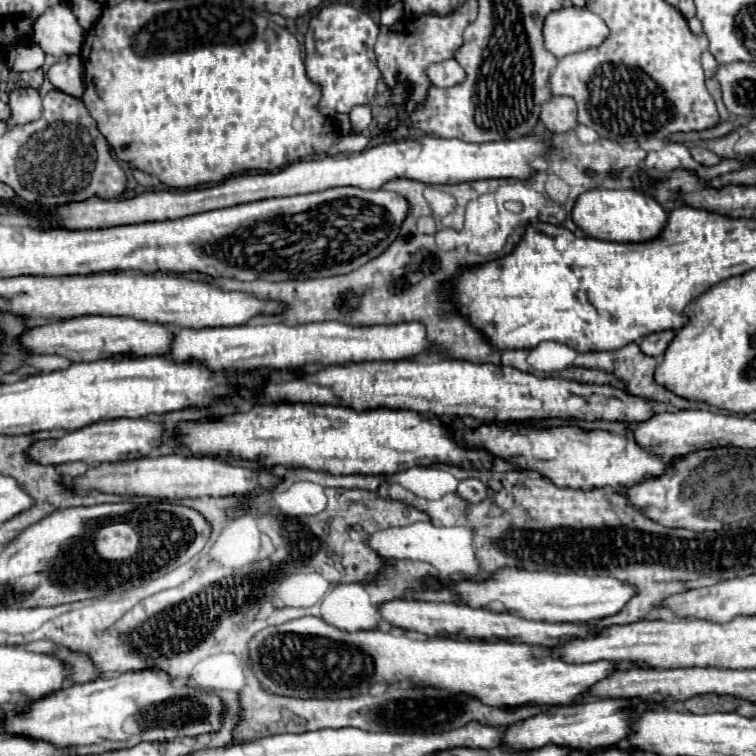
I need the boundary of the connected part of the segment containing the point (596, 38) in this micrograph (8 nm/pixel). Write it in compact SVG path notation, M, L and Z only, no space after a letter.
M562 7L544 21L544 43L556 57L566 57L590 47L598 47L610 35L604 19L590 9Z

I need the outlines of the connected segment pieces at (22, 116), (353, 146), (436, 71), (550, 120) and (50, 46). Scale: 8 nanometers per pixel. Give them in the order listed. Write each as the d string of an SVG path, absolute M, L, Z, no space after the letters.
M16 87L10 91L10 109L12 109L12 125L30 123L42 113L42 97L34 87Z
M348 135L348 137L342 137L332 151L364 151L368 147L370 139L368 137L360 137L360 139L354 139L354 135Z
M448 59L448 61L440 61L440 63L432 63L428 67L428 79L436 87L452 87L464 79L464 71L462 71L462 67L458 67L458 63L454 59Z
M552 97L542 105L540 121L552 133L566 133L578 125L578 109L572 97Z
M52 5L46 15L32 25L32 43L40 43L44 53L60 57L70 53L80 53L84 41L84 29L76 23L74 13L68 5Z

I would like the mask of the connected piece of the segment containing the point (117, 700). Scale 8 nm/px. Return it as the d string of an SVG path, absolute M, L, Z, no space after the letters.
M144 669L64 687L58 695L20 711L30 711L30 715L26 719L10 719L6 723L8 733L44 739L56 747L82 747L98 739L138 745L210 735L220 731L226 705L216 693L176 685L166 671Z

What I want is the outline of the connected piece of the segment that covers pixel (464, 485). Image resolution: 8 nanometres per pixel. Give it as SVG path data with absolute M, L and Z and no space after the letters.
M464 479L458 485L458 495L470 503L480 503L488 497L488 487L478 479Z

